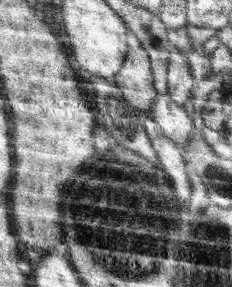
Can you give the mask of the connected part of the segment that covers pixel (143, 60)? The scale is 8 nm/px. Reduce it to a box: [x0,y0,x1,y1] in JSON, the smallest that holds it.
[112,49,158,119]

